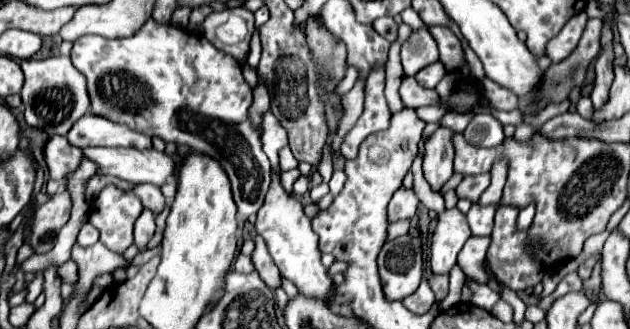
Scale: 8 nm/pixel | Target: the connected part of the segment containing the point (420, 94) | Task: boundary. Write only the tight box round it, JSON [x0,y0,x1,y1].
[399,77,439,107]

